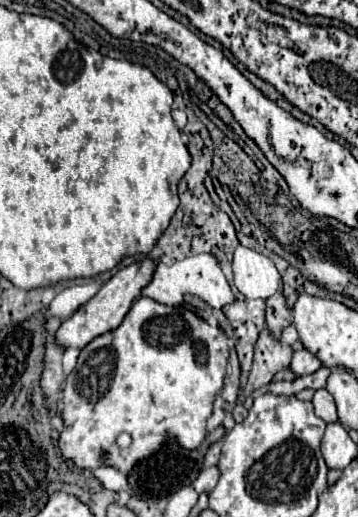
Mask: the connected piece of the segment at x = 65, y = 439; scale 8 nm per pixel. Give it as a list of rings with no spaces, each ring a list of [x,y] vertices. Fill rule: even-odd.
[[[148,297],[136,299],[118,329],[108,331],[108,333],[96,337],[94,341],[90,341],[90,343],[80,351],[76,367],[74,367],[72,373],[66,377],[64,397],[62,397],[62,405],[64,405],[64,407],[62,407],[62,411],[60,411],[60,417],[62,417],[62,421],[64,421],[64,431],[62,431],[60,437],[58,437],[58,449],[62,451],[64,459],[72,461],[78,469],[90,469],[90,471],[92,471],[92,469],[96,469],[96,467],[110,465],[110,467],[116,467],[118,471],[130,475],[136,463],[140,463],[140,461],[156,455],[156,453],[162,449],[162,445],[166,445],[166,443],[174,443],[174,445],[178,445],[178,447],[182,447],[182,449],[194,451],[194,449],[204,441],[204,437],[206,437],[206,421],[208,421],[208,417],[212,415],[212,403],[214,403],[216,395],[220,393],[220,389],[222,389],[222,385],[224,385],[224,373],[226,373],[226,365],[228,365],[228,343],[226,343],[226,341],[228,341],[228,337],[226,337],[226,333],[224,333],[220,327],[208,325],[202,317],[198,317],[196,313],[192,313],[192,311],[186,309],[186,307],[166,307],[166,305],[162,305],[162,303],[150,301]],[[124,431],[130,433],[130,437],[132,437],[132,445],[130,445],[128,449],[120,449],[120,447],[116,445],[116,437],[118,437],[120,433],[124,433]]]

